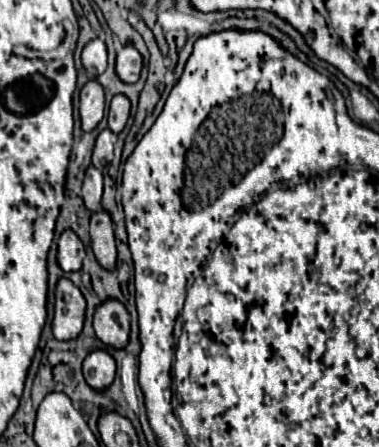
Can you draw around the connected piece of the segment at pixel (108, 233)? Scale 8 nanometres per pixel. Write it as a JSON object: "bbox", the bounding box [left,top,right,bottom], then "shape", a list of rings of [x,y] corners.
{"bbox":[91,211,117,271],"shape":[[[97,211],[91,215],[91,247],[103,269],[113,271],[117,267],[113,223],[105,211]]]}

